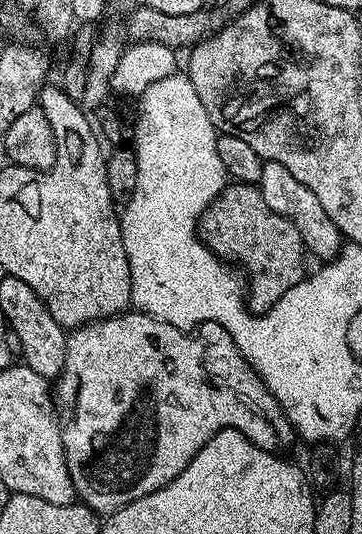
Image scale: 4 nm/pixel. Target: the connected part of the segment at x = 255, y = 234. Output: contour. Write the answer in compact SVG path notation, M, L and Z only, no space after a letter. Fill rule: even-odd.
M230 181L226 184L203 212L199 237L218 258L224 258L243 271L247 301L254 314L267 313L281 299L283 292L295 288L295 284L306 277L307 251L295 224L291 224L287 216L271 212L254 183Z

